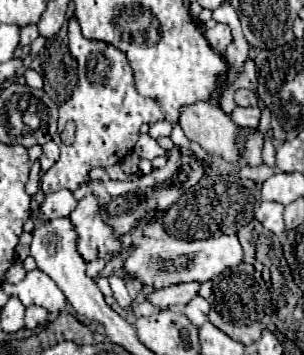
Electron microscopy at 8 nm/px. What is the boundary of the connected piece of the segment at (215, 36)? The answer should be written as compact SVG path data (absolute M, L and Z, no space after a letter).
M217 23L213 29L209 29L209 31L205 33L205 37L207 37L211 49L217 51L217 53L223 53L225 47L227 47L227 45L231 43L231 39L233 39L229 27L225 27L225 25L221 25L221 23Z

